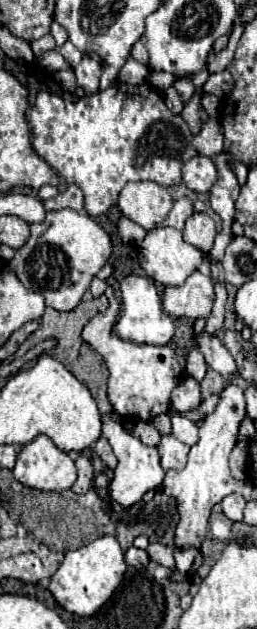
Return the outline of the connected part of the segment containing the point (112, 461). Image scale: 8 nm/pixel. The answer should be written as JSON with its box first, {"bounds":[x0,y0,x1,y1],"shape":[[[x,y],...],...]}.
{"bounds":[94,437,116,469],"shape":[[[104,437],[98,439],[98,443],[96,443],[94,449],[96,449],[96,453],[100,455],[100,459],[104,461],[104,465],[108,465],[110,469],[116,467],[116,457],[114,457],[114,453],[112,453],[112,447],[108,445],[108,441],[106,441]]]}

